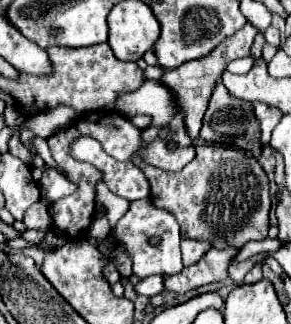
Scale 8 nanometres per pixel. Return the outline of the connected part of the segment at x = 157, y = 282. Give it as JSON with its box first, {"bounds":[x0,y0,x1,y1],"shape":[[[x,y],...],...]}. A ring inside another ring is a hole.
{"bounds":[134,275,166,297],"shape":[[[152,275],[152,277],[146,277],[146,279],[140,281],[134,289],[136,289],[136,293],[146,295],[146,297],[160,295],[160,293],[166,289],[166,287],[164,287],[164,275]]]}

